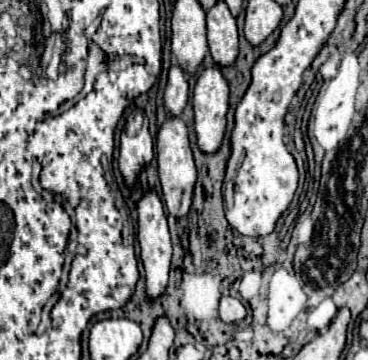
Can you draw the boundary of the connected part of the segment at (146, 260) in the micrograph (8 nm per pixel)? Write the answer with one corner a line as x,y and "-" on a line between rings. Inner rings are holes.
154,191
146,193
138,203
138,243
140,243
140,249
142,249
140,257
142,257
142,263
144,263
144,271
146,271
146,295
148,295
148,299
158,299
158,297
164,295
166,285
168,285
172,243
170,243
164,205

